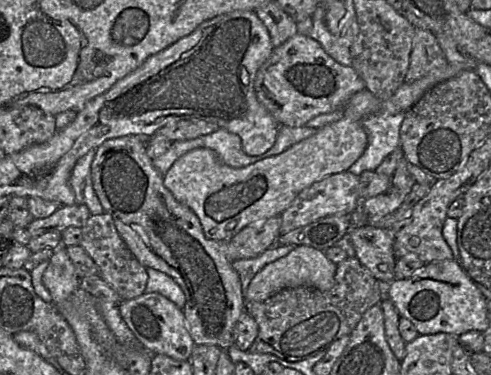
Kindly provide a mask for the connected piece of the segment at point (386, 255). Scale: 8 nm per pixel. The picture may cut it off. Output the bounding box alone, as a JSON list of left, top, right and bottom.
[349,224,396,284]

